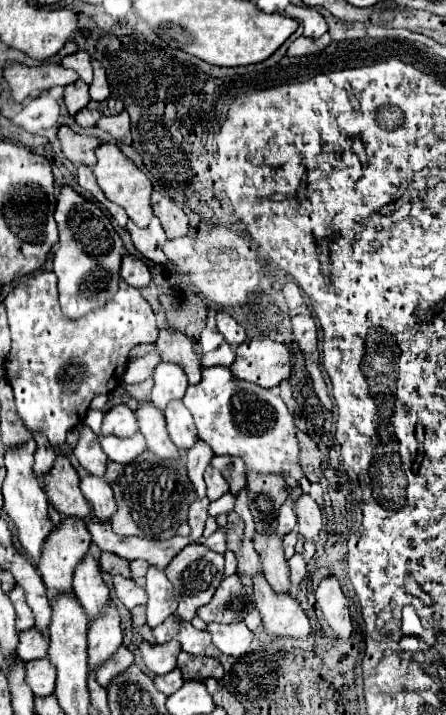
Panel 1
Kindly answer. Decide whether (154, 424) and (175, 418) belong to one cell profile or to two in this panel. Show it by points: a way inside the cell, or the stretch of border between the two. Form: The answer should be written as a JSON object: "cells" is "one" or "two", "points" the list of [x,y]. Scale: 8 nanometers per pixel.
{"cells":"two","points":[[163,411],[170,440],[172,440],[172,442],[180,449],[180,452],[182,453]]}

